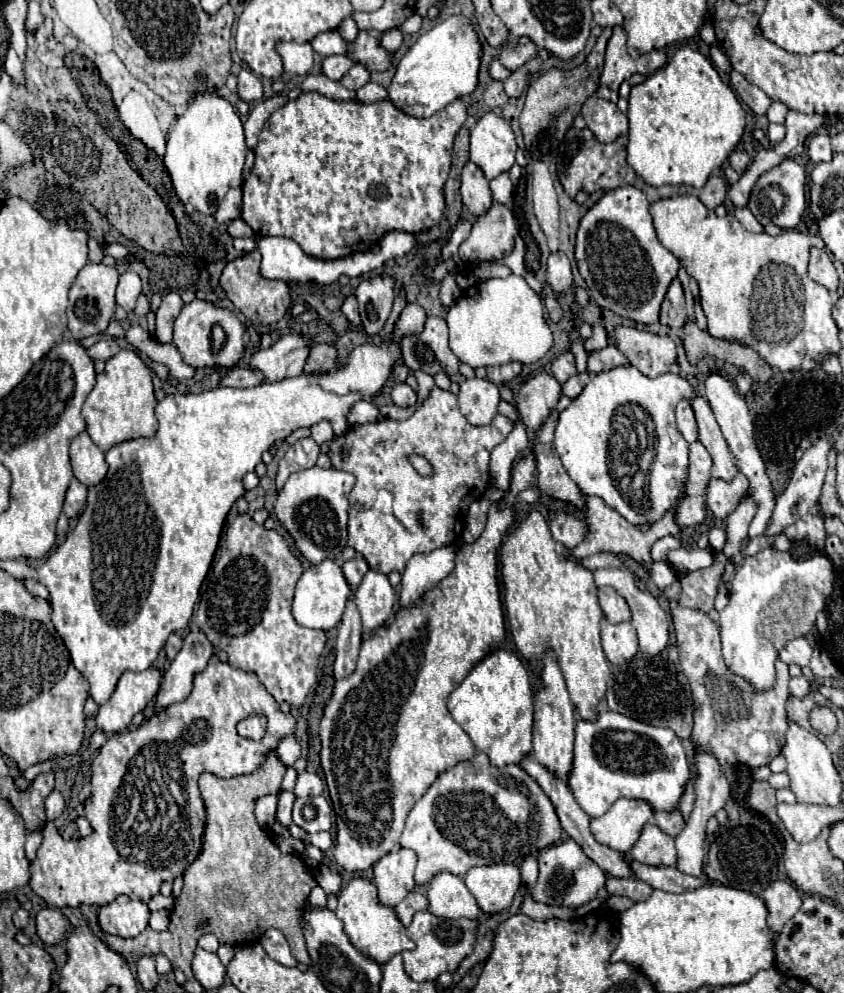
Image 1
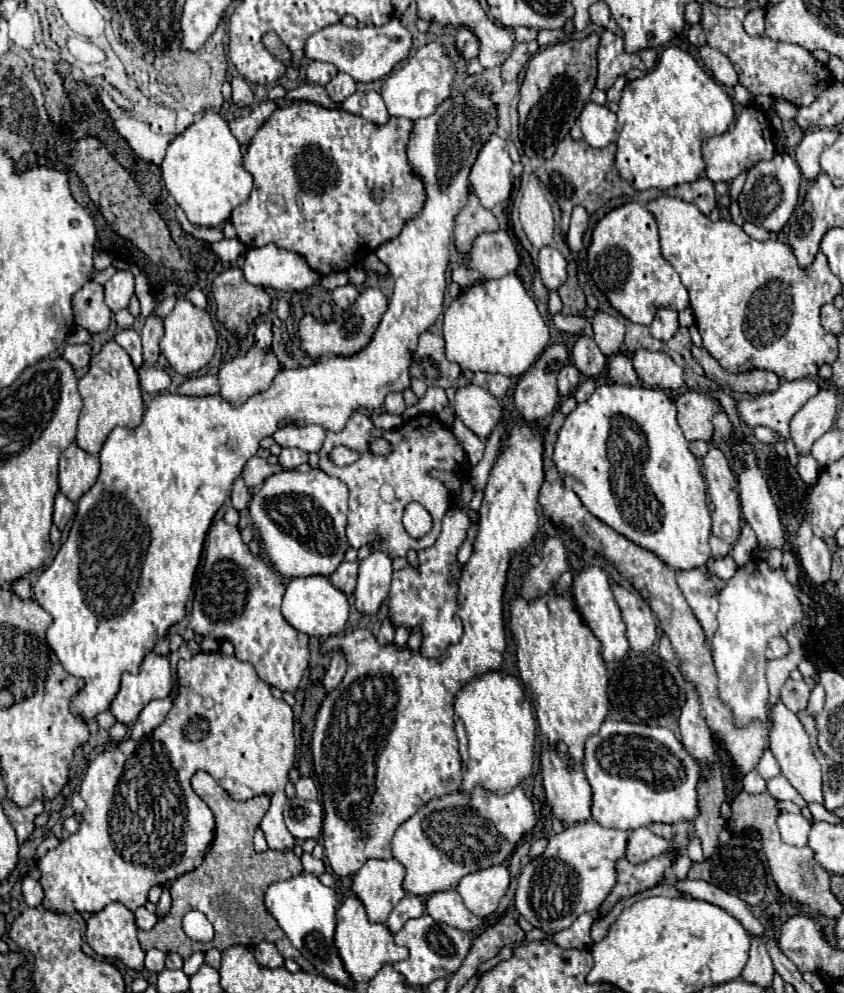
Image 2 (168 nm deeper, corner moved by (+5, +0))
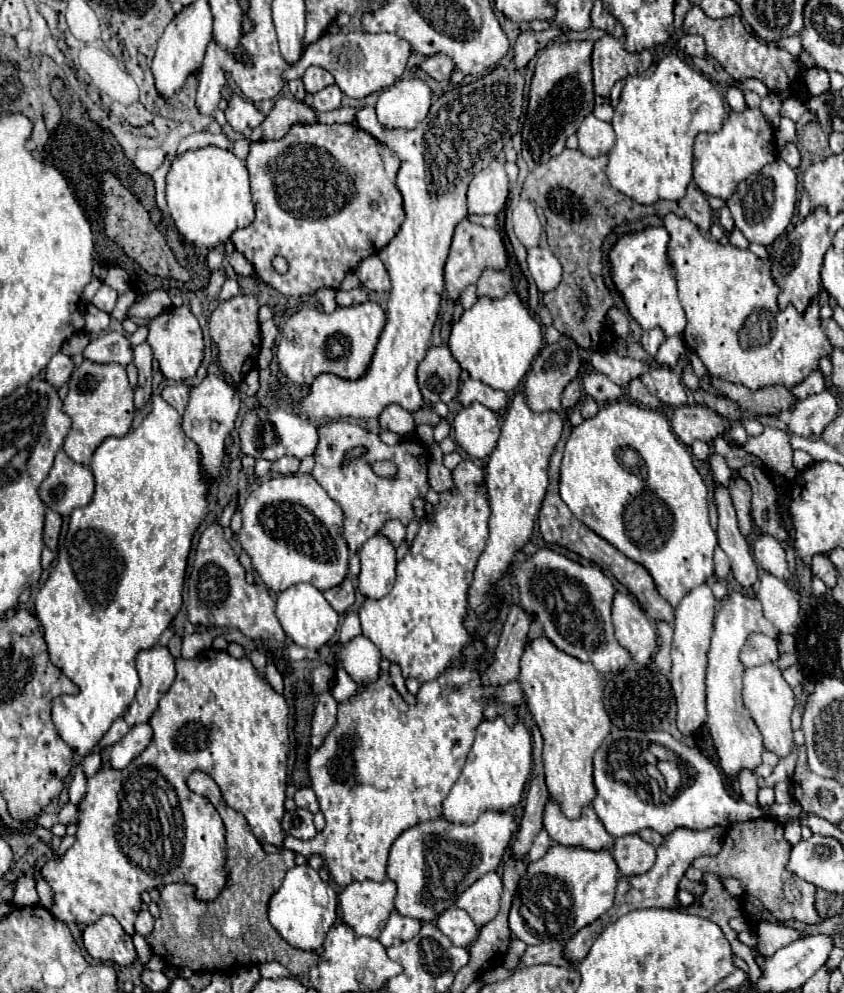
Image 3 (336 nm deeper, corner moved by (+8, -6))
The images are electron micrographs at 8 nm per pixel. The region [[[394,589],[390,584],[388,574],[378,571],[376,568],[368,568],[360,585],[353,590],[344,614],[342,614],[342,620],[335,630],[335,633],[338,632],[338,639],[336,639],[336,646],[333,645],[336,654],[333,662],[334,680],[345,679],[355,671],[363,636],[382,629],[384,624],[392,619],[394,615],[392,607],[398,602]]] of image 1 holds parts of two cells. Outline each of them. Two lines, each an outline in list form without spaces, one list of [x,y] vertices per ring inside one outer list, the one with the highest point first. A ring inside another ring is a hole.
[[[368,568],[360,585],[353,590],[354,604],[360,612],[363,636],[382,629],[392,619],[392,607],[398,602],[394,589],[388,574],[376,568]]]
[[[353,595],[348,599],[336,632],[338,632],[338,639],[336,639],[336,646],[333,645],[336,654],[333,662],[333,677],[334,680],[339,680],[345,679],[355,671],[363,638],[360,612],[354,604]]]

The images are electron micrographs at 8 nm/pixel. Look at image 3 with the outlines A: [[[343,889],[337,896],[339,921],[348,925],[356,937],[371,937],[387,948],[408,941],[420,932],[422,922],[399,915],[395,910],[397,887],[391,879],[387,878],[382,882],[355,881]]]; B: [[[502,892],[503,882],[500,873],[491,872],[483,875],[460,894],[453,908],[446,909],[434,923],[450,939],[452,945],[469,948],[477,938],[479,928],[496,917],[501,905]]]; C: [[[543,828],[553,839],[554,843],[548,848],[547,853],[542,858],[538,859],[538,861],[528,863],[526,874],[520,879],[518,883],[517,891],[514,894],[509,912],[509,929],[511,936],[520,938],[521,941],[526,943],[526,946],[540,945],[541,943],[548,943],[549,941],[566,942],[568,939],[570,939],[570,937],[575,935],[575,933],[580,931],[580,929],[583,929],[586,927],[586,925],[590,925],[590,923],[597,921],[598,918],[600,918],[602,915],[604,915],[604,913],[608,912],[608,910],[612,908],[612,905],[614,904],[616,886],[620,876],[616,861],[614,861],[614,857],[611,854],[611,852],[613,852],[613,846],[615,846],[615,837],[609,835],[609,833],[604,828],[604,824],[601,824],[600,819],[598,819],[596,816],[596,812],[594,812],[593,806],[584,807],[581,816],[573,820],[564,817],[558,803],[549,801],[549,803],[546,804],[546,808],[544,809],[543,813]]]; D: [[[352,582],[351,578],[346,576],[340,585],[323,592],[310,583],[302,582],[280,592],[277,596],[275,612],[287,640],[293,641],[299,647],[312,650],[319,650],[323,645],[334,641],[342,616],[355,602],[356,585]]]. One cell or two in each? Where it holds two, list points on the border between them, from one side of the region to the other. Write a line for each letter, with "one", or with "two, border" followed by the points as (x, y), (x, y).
A: two, border (394, 910), (389, 914), (377, 939)
B: two, border (454, 907), (461, 908), (479, 927)
C: two, border (554, 843), (580, 846), (594, 851), (601, 849), (611, 851)
D: two, border (323, 592), (325, 600), (342, 615)

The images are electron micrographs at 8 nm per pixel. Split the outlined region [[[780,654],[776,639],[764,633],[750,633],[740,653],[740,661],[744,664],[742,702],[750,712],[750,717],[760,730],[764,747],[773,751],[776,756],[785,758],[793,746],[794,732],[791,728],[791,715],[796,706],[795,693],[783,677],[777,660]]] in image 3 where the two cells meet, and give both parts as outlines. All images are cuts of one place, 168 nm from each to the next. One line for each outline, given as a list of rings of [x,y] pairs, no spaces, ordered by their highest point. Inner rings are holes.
[[[755,632],[748,635],[739,658],[744,668],[748,668],[777,661],[779,656],[776,639],[764,633]]]
[[[772,661],[745,668],[742,679],[742,702],[760,730],[764,747],[776,753],[776,756],[785,758],[793,746],[794,732],[791,728],[791,715],[796,706],[796,698],[793,689],[783,677],[783,670],[780,669],[777,661]]]

